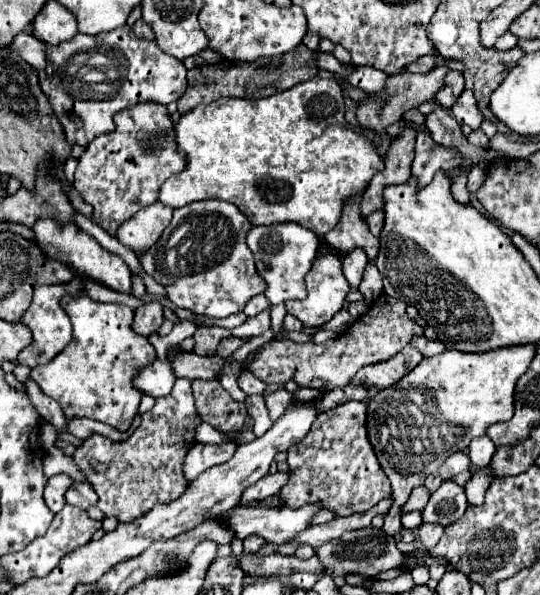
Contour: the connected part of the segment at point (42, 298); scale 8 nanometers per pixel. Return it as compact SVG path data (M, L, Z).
M76 277L72 283L66 285L50 285L50 287L36 287L34 291L34 299L32 305L28 307L28 311L22 315L20 323L26 325L32 331L32 343L28 347L24 347L18 355L18 363L28 365L28 367L36 367L40 363L48 363L50 359L54 359L64 347L66 343L72 339L72 327L70 327L70 319L64 313L64 309L60 307L60 299L62 295L78 295L80 293L80 277Z

